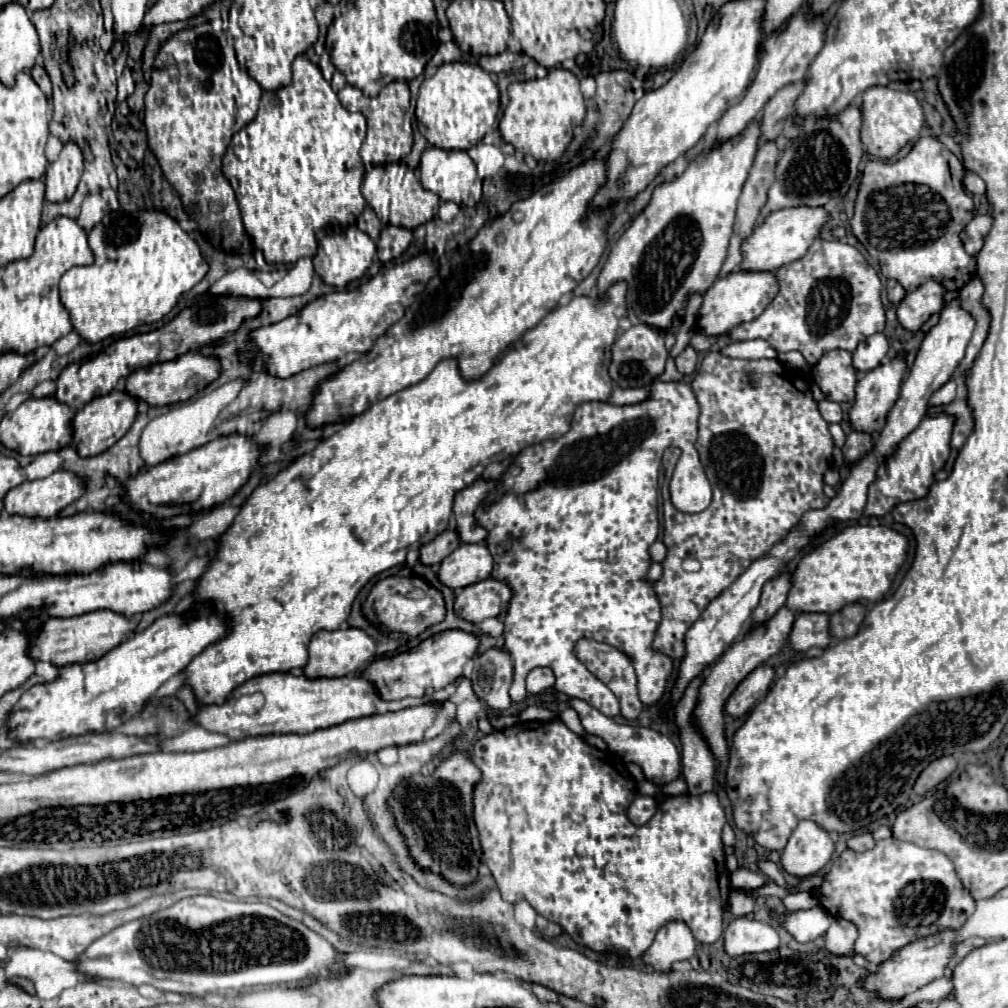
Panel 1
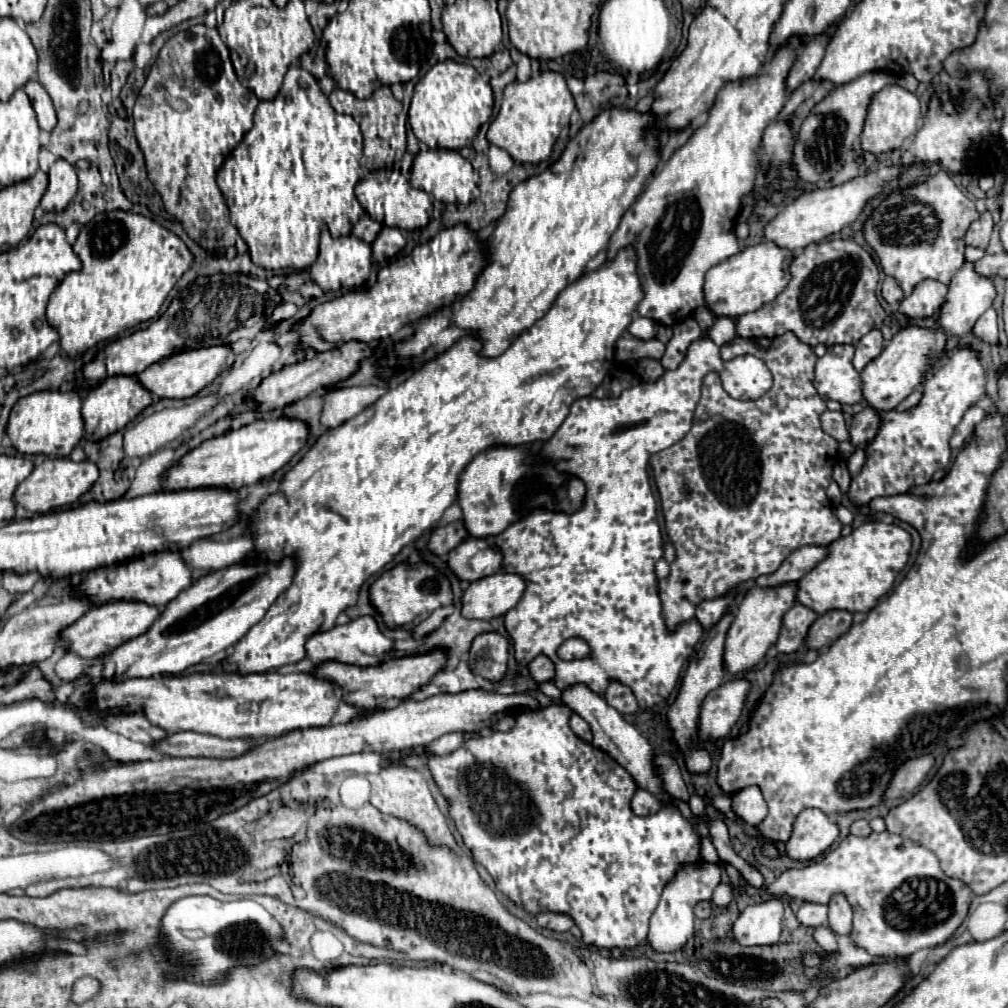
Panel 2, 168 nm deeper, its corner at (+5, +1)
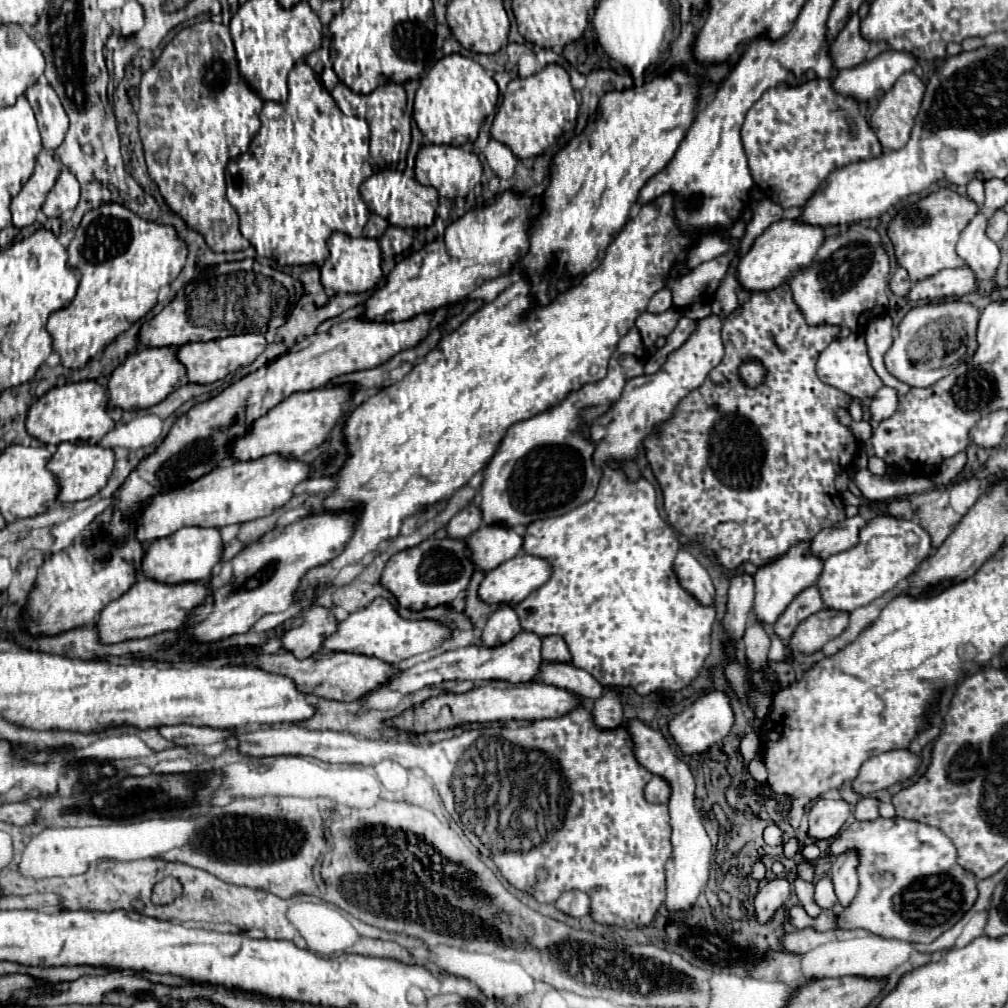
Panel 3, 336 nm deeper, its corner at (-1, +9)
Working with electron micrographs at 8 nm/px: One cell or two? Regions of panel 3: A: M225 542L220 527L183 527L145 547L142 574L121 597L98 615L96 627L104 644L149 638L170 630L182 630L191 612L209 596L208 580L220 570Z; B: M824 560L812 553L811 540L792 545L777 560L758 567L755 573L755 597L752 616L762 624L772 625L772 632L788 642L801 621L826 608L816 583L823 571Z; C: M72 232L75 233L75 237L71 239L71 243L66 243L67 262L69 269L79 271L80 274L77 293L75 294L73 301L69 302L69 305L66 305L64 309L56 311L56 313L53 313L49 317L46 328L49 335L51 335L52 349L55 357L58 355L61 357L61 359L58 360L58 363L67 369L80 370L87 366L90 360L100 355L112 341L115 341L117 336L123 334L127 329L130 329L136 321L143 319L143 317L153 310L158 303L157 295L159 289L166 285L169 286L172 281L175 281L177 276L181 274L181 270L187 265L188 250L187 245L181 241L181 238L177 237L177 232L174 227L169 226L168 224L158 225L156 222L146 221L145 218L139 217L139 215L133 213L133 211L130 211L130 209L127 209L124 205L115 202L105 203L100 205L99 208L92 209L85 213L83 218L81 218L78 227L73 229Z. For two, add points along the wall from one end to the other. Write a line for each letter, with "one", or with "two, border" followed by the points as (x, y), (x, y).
A: two, border (141, 575), (170, 583), (185, 580), (207, 581)
B: two, border (815, 584), (804, 588), (780, 613), (772, 626)
C: one

